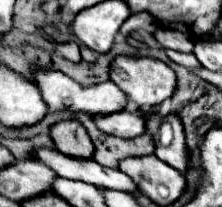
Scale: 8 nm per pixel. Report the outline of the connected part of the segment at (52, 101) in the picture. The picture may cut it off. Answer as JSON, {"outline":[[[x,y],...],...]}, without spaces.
{"outline":[[[32,64],[32,74],[34,74],[34,80],[38,82],[38,88],[42,92],[42,100],[48,104],[50,110],[70,108],[74,112],[82,110],[82,112],[88,112],[88,114],[98,114],[98,112],[118,112],[118,110],[128,106],[126,94],[112,80],[90,86],[90,88],[82,88],[76,80],[72,80],[64,72],[54,70],[50,66],[42,66],[42,64]]]}

